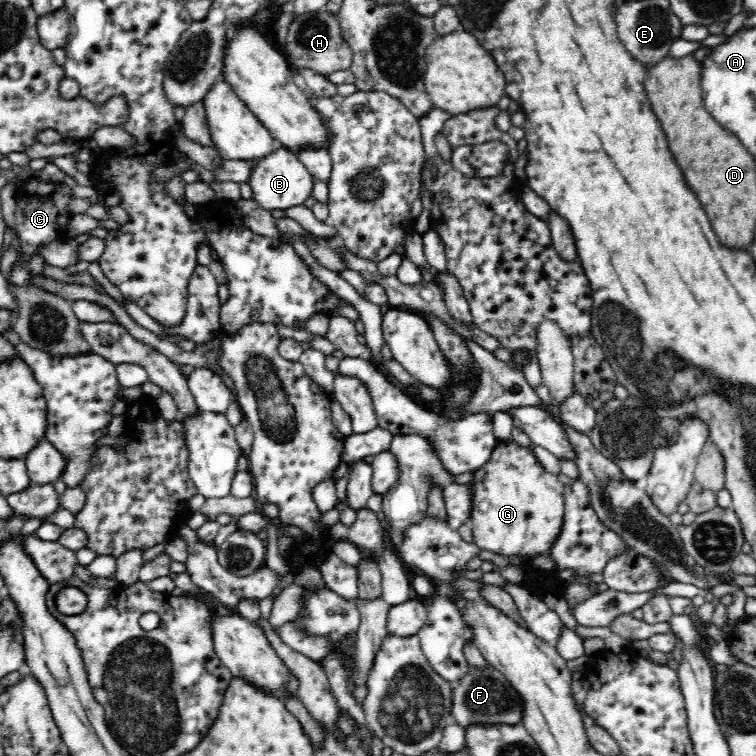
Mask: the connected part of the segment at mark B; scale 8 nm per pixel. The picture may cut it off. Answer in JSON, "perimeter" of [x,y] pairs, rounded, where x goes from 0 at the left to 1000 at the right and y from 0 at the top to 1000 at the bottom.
{"perimeter":[[[373,194],[354,204],[352,209],[336,210],[336,220],[327,241],[335,251],[335,263],[352,278],[380,276],[399,271],[413,259],[415,234],[384,198]]]}

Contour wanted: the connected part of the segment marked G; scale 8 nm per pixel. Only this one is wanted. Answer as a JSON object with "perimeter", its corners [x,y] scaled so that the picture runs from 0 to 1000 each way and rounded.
{"perimeter":[[[677,579],[657,583],[646,611],[624,624],[624,683],[622,696],[627,705],[627,720],[636,728],[651,729],[664,735],[709,738],[728,730],[746,696],[746,644],[737,628],[728,627],[712,610],[704,591],[688,590]]]}

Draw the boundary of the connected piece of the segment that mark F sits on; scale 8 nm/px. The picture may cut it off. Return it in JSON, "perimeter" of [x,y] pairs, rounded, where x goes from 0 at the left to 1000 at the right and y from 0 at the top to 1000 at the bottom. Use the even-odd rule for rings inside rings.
{"perimeter":[[[619,881],[619,892],[599,905],[598,942],[601,954],[616,963],[623,958],[635,959],[685,959],[692,948],[690,922],[680,909],[668,898],[667,892],[649,881],[631,884]]]}

